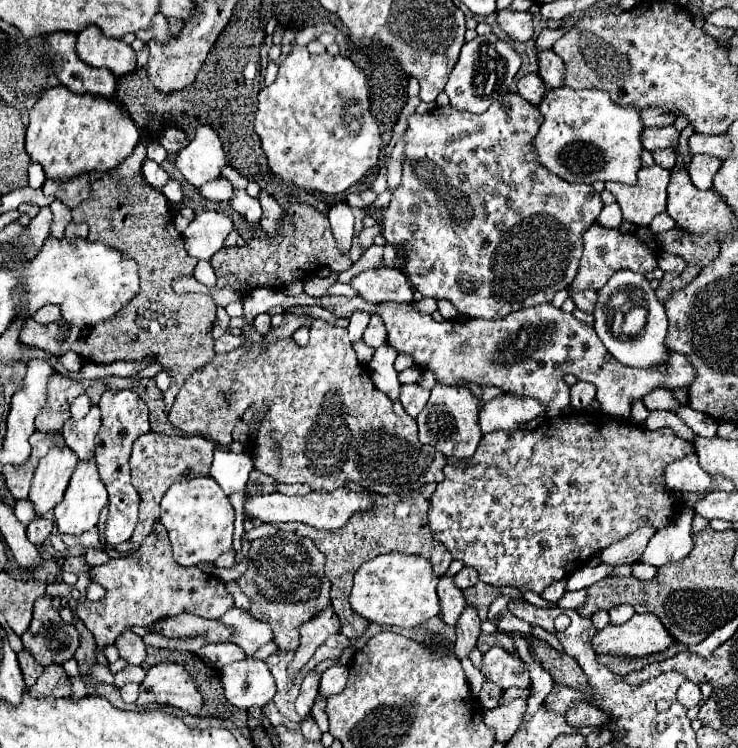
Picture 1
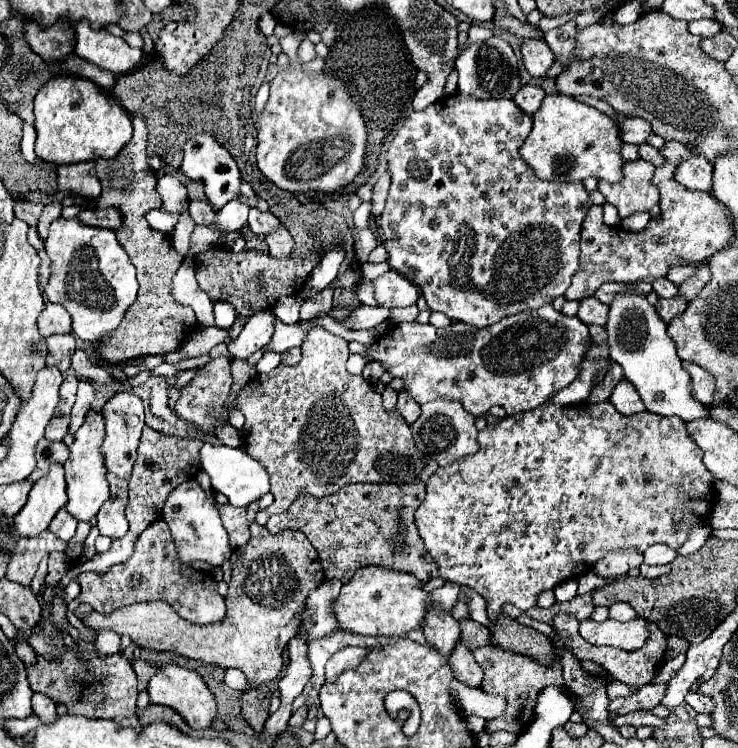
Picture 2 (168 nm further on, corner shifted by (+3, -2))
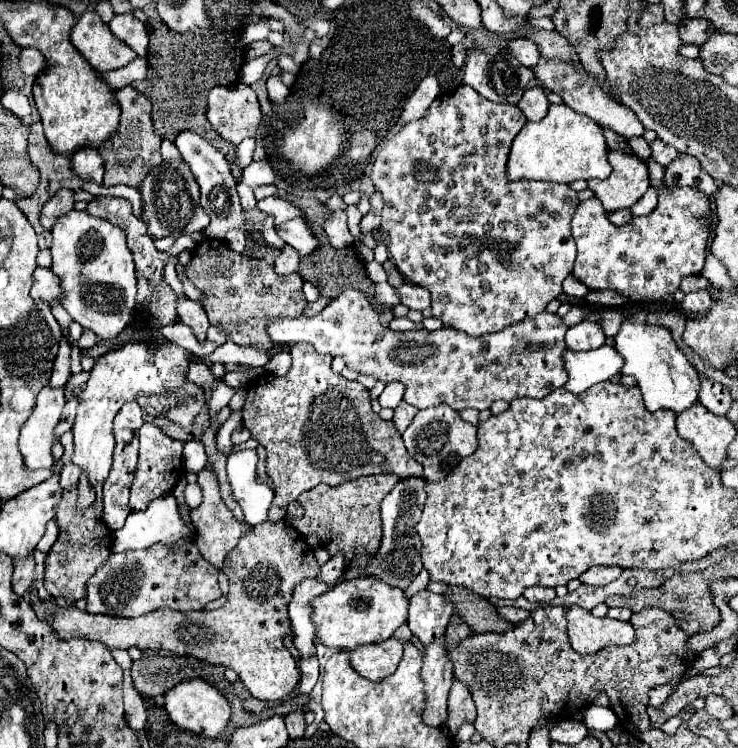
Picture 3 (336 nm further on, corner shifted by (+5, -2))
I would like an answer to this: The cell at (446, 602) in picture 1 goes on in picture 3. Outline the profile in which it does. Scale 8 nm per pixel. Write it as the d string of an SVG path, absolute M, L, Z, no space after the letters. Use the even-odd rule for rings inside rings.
M444 638L426 646L422 680L426 694L426 708L422 712L422 720L428 726L440 728L446 720L446 700L452 686L452 664L446 656Z

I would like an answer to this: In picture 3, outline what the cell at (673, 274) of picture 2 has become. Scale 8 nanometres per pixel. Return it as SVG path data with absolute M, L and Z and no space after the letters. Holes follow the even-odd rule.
M698 274L698 276L688 276L688 278L682 280L682 284L680 284L680 290L682 290L684 294L696 292L696 290L708 290L708 288L710 288L710 282L708 282L706 278L702 278L700 274Z

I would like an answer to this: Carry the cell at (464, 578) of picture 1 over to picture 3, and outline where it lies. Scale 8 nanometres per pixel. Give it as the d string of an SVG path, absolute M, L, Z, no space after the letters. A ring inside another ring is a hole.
M420 590L410 598L408 626L412 634L418 636L418 640L426 646L446 632L452 612L454 604L450 604L446 596L434 594L430 590Z

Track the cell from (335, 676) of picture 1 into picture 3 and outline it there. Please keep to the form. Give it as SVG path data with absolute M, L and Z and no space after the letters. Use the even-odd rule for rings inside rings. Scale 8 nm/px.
M390 636L390 640L386 642L358 646L356 650L350 650L350 664L364 678L382 680L398 668L402 652L404 652L404 644L394 636Z

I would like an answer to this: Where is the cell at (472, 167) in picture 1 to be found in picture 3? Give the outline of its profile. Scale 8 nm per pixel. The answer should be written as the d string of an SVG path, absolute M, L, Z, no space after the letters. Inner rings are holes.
M462 84L452 94L438 96L428 112L422 116L422 120L414 120L406 124L392 140L386 142L386 146L380 150L374 168L372 168L372 182L374 188L382 194L384 210L382 210L382 230L390 234L388 244L388 258L398 266L404 280L410 280L412 284L424 286L432 294L432 314L444 322L444 326L456 328L466 332L468 336L480 338L484 334L500 332L506 326L512 326L520 320L538 316L546 304L562 294L562 280L572 272L572 264L576 260L576 244L570 232L570 220L576 212L578 198L576 192L570 190L566 184L546 184L546 182L508 182L506 180L506 156L510 152L510 144L516 138L516 134L526 124L526 116L518 106L512 104L494 104L486 98L482 98L474 88Z

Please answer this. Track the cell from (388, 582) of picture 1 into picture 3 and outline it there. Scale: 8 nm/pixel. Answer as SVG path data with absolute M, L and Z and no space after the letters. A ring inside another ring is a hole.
M370 576L340 582L322 596L314 598L310 606L312 622L316 624L314 642L340 650L384 642L394 634L398 626L406 622L408 616L408 598L404 596L404 592L400 588L390 588L388 584L382 584L382 580Z

